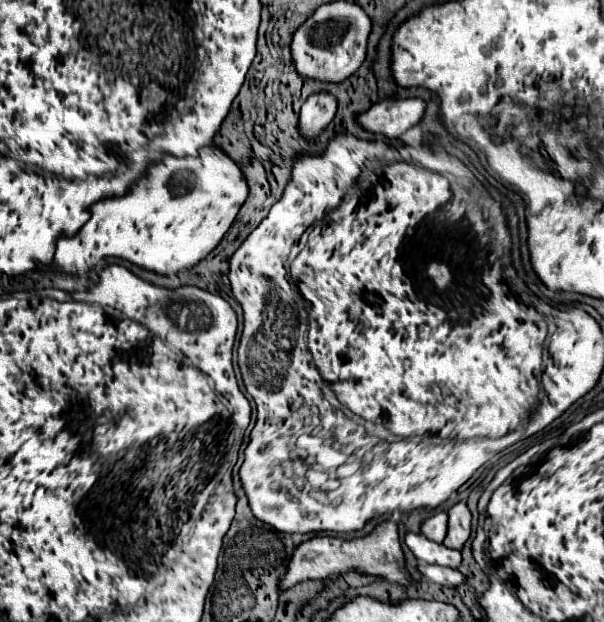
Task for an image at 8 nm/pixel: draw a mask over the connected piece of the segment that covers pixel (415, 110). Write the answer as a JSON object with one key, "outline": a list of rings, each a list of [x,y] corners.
{"outline":[[[385,99],[375,103],[367,113],[361,113],[357,121],[373,133],[395,139],[415,127],[423,119],[425,109],[427,103],[421,99]]]}

